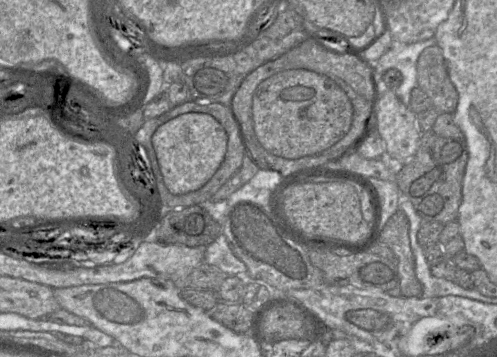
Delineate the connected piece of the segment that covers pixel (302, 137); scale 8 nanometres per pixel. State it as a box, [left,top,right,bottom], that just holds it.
[252,69,354,159]

